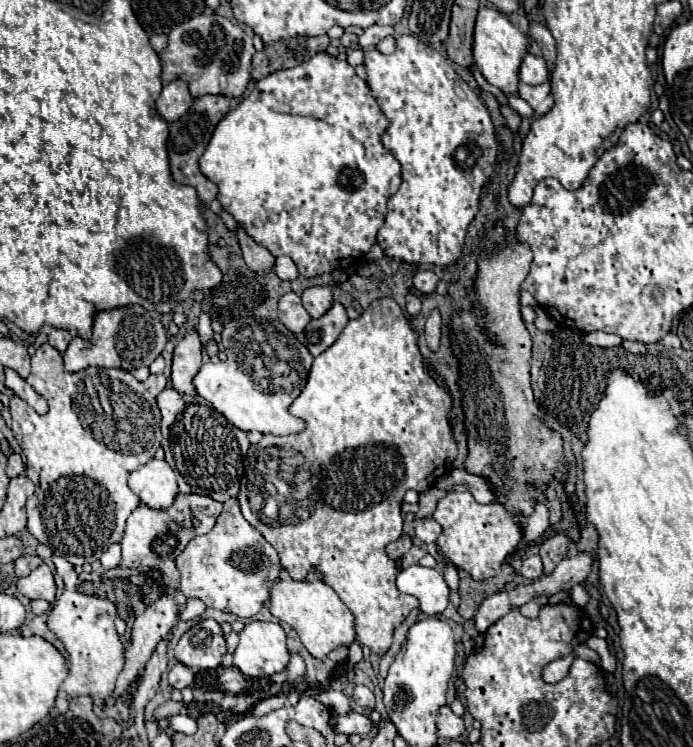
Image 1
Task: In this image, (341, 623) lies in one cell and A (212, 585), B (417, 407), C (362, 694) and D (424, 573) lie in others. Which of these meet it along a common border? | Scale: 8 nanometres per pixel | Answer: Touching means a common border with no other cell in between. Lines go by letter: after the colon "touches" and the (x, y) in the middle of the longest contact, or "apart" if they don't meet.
A: touches (271, 588)
B: touches (344, 604)
C: apart
D: apart

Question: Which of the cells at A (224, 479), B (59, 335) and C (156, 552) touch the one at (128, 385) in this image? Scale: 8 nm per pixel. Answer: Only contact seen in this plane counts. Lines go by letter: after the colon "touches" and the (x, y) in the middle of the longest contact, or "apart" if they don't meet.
A: touches (161, 416)
B: touches (54, 347)
C: touches (126, 521)

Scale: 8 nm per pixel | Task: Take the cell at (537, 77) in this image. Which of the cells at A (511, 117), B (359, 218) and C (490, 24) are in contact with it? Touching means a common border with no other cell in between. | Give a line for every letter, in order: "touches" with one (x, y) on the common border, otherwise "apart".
A: apart
B: apart
C: touches (520, 65)

